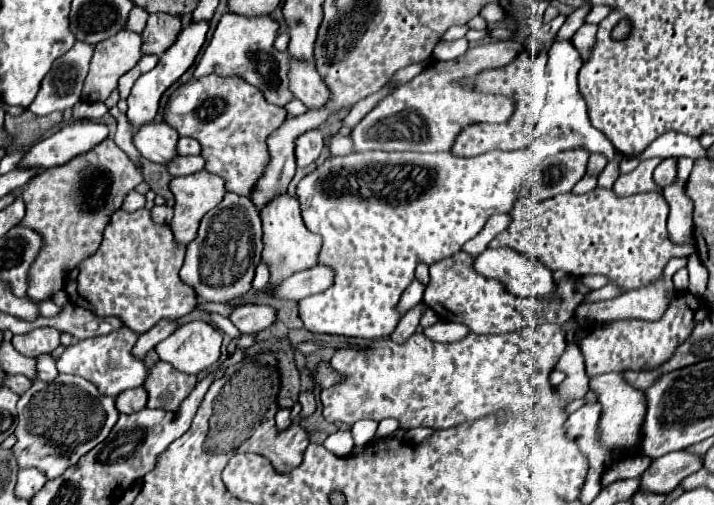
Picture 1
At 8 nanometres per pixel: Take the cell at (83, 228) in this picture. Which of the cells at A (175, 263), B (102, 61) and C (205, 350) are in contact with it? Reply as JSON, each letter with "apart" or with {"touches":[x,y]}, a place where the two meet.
{"A":{"touches":[101,239]},"B":"apart","C":"apart"}

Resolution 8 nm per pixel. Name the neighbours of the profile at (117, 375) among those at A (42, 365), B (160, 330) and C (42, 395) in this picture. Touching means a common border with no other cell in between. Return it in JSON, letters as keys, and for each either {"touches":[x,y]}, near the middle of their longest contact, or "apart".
{"A":{"touches":[56,365]},"B":{"touches":[132,348]},"C":{"touches":[89,382]}}

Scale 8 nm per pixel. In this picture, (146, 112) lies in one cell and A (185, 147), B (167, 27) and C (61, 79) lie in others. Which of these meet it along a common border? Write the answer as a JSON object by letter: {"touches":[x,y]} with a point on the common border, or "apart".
{"A":"apart","B":{"touches":[171,44]},"C":"apart"}

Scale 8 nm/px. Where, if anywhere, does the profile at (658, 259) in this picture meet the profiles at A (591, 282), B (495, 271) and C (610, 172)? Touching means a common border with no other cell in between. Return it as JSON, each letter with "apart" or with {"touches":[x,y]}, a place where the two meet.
{"A":{"touches":[596,273]},"B":{"touches":[523,256]},"C":{"touches":[603,187]}}

